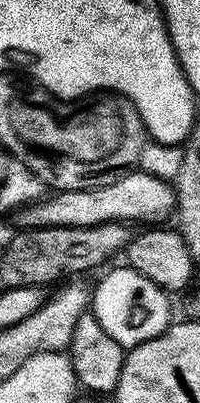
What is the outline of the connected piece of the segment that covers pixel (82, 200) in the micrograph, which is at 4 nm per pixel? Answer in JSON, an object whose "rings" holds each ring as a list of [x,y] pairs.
{"rings":[[[138,168],[130,174],[124,174],[113,184],[105,184],[105,188],[65,192],[60,190],[51,196],[51,200],[28,204],[18,211],[19,226],[34,228],[36,226],[69,226],[89,227],[106,222],[135,223],[135,220],[147,220],[151,216],[157,218],[172,217],[176,209],[175,186],[166,178],[158,178]]]}

